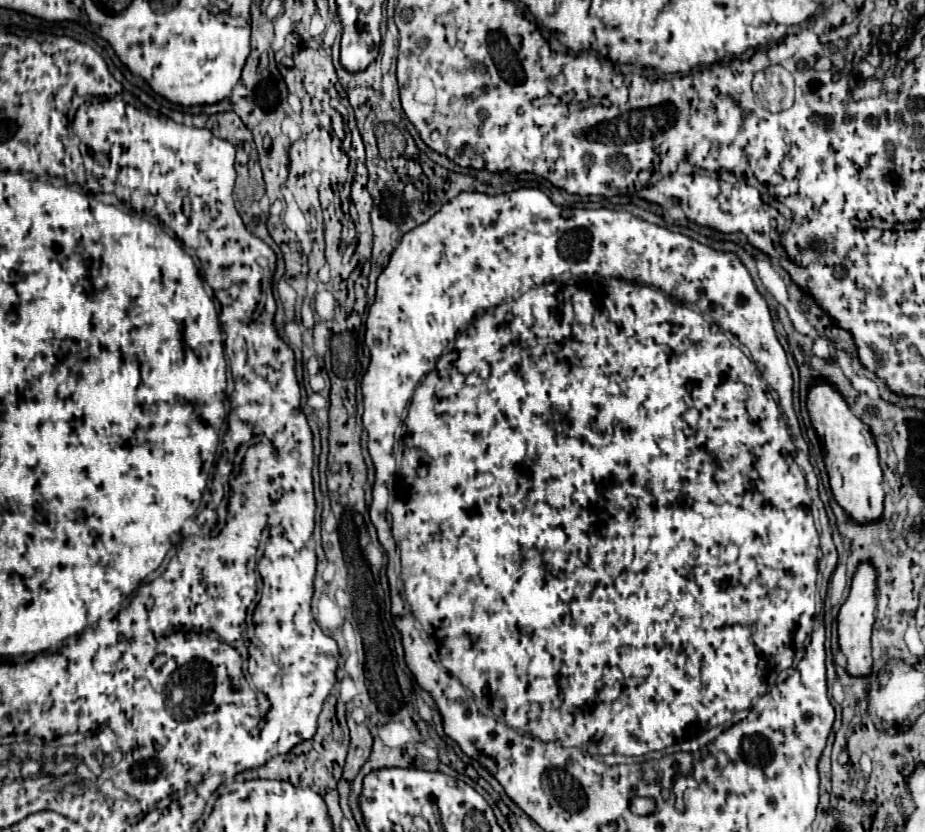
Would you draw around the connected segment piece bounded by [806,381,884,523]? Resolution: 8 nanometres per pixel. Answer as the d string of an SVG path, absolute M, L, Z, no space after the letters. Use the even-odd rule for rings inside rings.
M816 381L810 387L806 403L812 427L822 441L824 465L836 503L848 513L854 523L876 523L876 519L880 519L884 511L884 489L878 449L870 429L850 411L844 397L828 381Z

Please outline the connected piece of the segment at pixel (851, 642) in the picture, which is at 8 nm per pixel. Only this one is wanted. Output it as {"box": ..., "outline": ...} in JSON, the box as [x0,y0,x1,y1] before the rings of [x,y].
{"box":[838,563,876,677],"outline":[[[862,563],[852,579],[852,591],[838,615],[838,643],[846,657],[846,673],[852,677],[870,677],[872,655],[870,655],[870,633],[876,611],[876,571],[870,563]]]}

